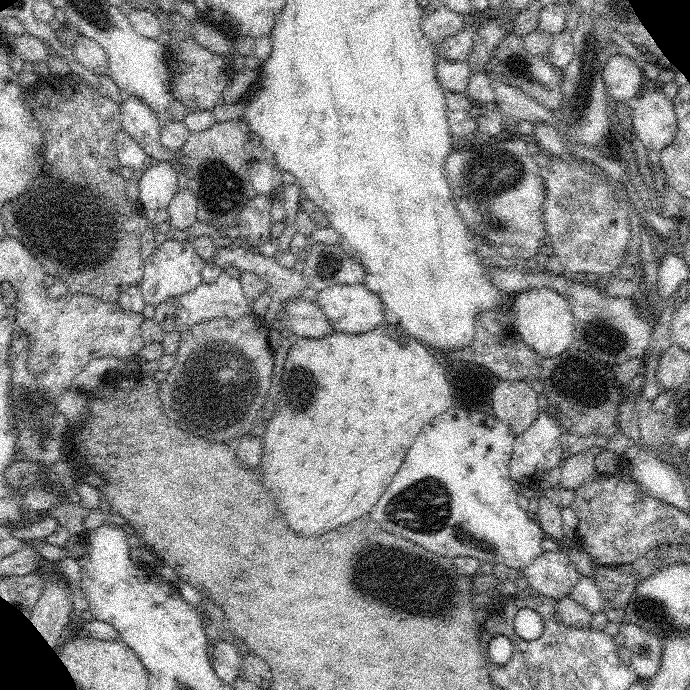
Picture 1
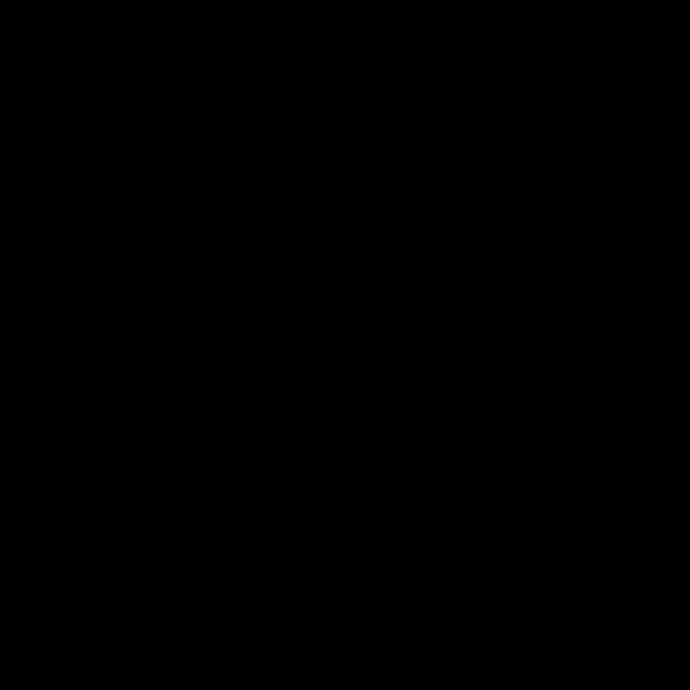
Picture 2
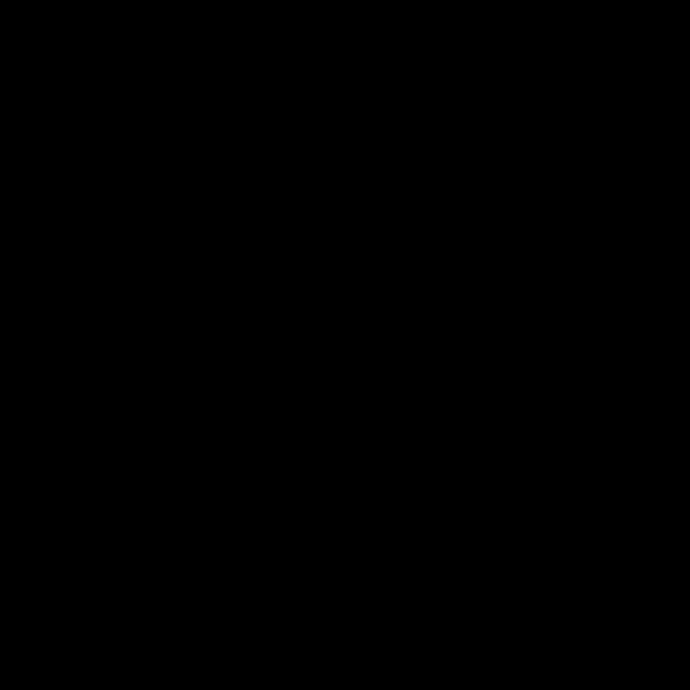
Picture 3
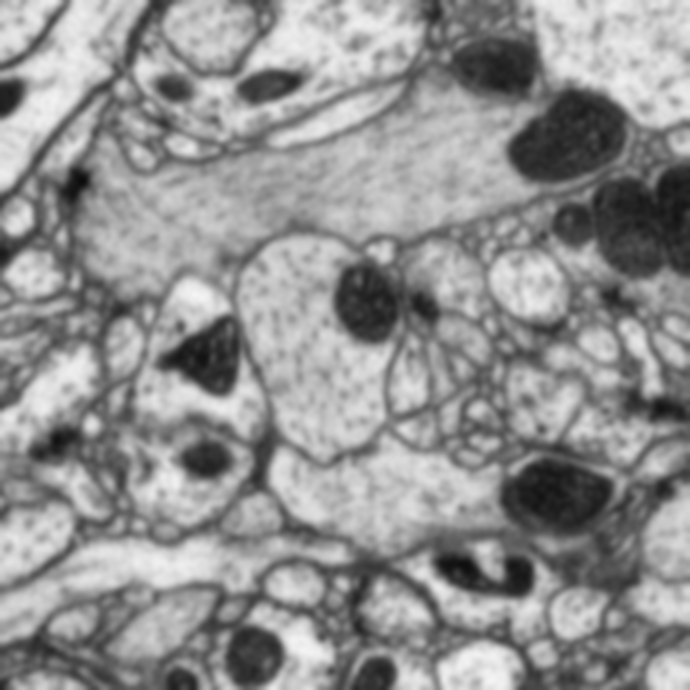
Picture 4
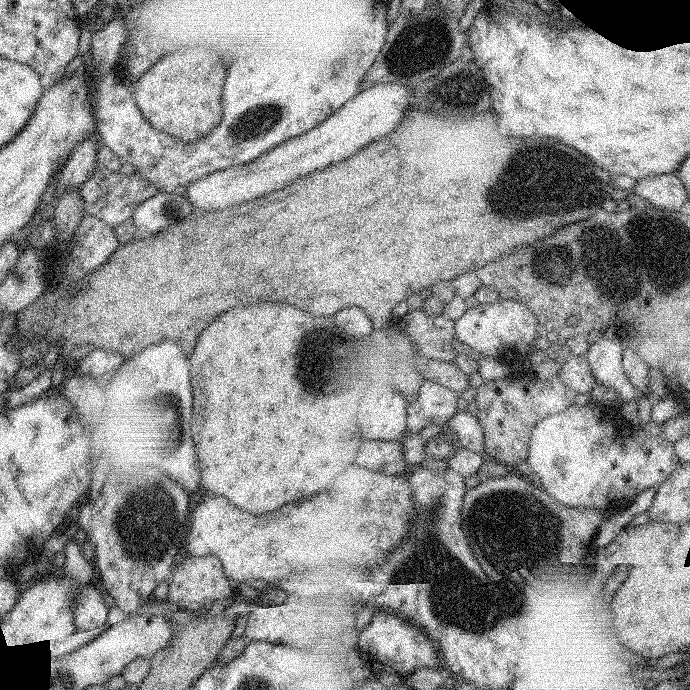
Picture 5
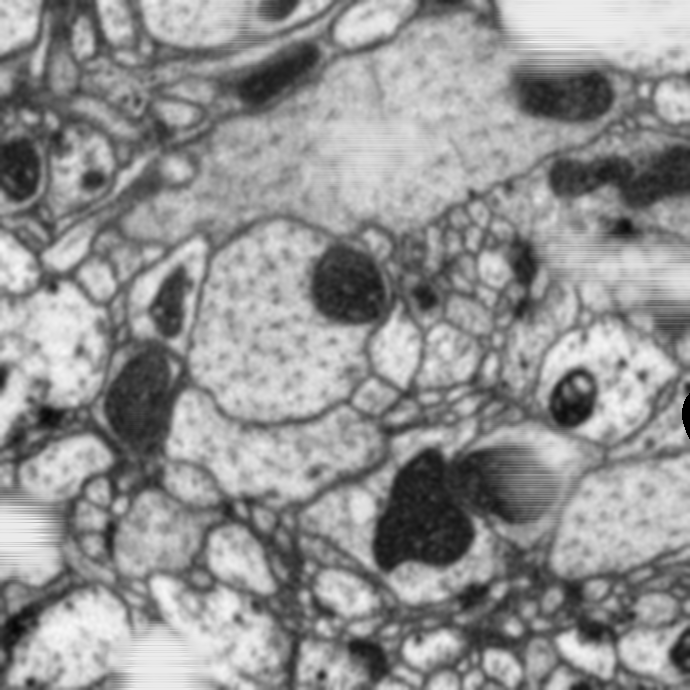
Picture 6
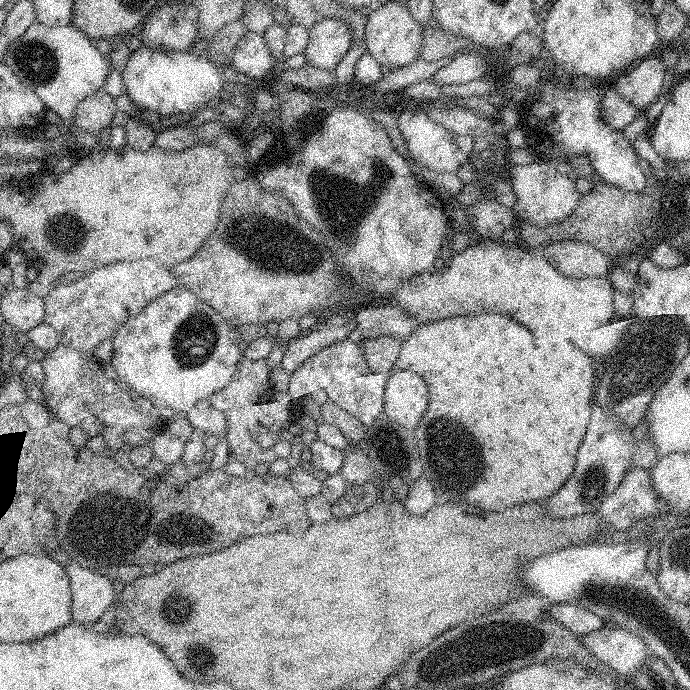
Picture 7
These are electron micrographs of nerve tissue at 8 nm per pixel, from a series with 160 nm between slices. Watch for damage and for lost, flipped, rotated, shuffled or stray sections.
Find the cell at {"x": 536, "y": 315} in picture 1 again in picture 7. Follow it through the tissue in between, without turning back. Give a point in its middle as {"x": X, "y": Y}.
{"x": 543, "y": 195}

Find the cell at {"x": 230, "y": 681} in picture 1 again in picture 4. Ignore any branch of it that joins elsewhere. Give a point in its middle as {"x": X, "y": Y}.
{"x": 177, "y": 145}

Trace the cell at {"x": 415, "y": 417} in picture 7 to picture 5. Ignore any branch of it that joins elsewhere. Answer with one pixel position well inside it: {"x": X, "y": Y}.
{"x": 382, "y": 411}

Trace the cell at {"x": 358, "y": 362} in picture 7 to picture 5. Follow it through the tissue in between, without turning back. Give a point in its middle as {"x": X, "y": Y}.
{"x": 434, "y": 405}

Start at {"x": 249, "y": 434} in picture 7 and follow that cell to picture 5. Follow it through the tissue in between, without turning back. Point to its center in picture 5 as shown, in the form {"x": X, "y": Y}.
{"x": 506, "y": 408}

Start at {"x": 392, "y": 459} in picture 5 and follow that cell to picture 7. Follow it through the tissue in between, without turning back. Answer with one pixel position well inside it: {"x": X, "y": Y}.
{"x": 381, "y": 353}

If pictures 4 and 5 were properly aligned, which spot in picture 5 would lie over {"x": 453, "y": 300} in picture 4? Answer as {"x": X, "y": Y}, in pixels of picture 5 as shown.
{"x": 427, "y": 350}

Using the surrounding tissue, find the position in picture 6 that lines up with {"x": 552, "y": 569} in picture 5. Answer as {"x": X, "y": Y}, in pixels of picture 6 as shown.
{"x": 515, "y": 497}

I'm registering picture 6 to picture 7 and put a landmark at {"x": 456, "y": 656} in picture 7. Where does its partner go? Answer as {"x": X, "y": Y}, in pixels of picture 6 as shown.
{"x": 305, "y": 61}

